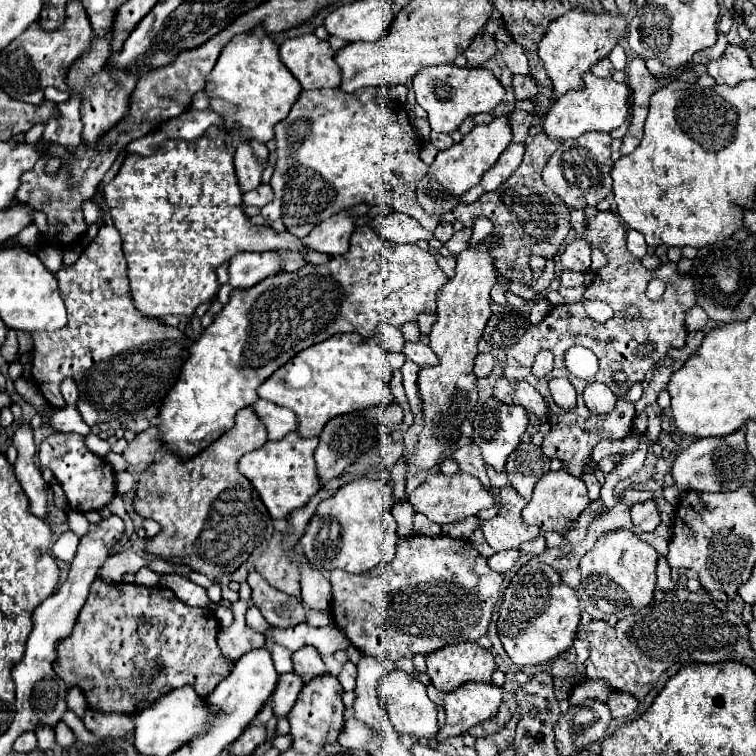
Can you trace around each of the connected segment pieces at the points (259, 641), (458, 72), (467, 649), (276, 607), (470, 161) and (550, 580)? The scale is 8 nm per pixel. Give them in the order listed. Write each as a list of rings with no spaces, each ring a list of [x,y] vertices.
[[[244,601],[232,603],[232,611],[234,611],[234,623],[222,629],[218,635],[218,645],[228,661],[236,661],[240,655],[248,653],[250,649],[264,645],[264,635],[252,631],[244,621],[246,603]]]
[[[438,65],[438,67],[426,67],[422,69],[414,81],[412,89],[416,93],[418,105],[428,113],[430,127],[434,131],[452,133],[458,129],[458,125],[468,117],[476,113],[492,113],[494,107],[504,97],[502,83],[494,77],[490,69],[484,67],[456,67],[456,65]]]
[[[476,641],[454,643],[426,657],[428,677],[440,691],[452,691],[466,681],[490,683],[496,669],[494,655]]]
[[[248,571],[248,585],[252,587],[254,605],[260,609],[270,625],[288,629],[292,625],[298,625],[300,621],[306,621],[306,609],[302,601],[268,585],[268,581],[264,581],[258,571]]]
[[[494,117],[488,125],[476,125],[464,139],[456,145],[452,145],[446,151],[440,151],[434,159],[434,163],[428,169],[428,175],[418,183],[418,203],[428,215],[444,215],[452,211],[458,203],[458,197],[468,191],[470,187],[478,185],[484,171],[488,171],[496,159],[508,149],[512,143],[512,127],[510,117]]]
[[[536,557],[530,559],[512,577],[508,589],[504,591],[504,603],[498,617],[498,633],[508,657],[520,665],[542,665],[568,647],[576,639],[576,629],[580,623],[580,607],[574,589],[562,583],[560,575]]]

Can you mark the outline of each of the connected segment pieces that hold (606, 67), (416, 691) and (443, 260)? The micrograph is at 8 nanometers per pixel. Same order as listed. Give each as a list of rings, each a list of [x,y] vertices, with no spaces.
[[[604,57],[604,59],[600,59],[598,63],[594,63],[594,65],[592,65],[590,73],[592,73],[592,75],[596,75],[596,77],[612,77],[614,67],[612,67],[610,59],[608,59],[608,57]]]
[[[392,671],[380,681],[380,695],[384,699],[386,711],[394,729],[400,735],[410,735],[416,739],[434,739],[438,733],[438,719],[436,719],[436,705],[426,695],[426,685],[404,671]]]
[[[437,254],[435,258],[440,269],[442,269],[442,271],[448,275],[448,279],[453,277],[456,266],[456,259],[452,256],[444,257],[440,254]]]

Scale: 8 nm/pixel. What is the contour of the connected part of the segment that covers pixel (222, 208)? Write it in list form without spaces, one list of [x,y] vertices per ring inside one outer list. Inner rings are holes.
[[[220,127],[208,131],[192,141],[166,141],[154,155],[128,155],[118,175],[104,187],[106,205],[110,207],[114,227],[122,235],[122,249],[128,263],[130,293],[148,317],[164,315],[192,315],[200,303],[214,299],[220,283],[216,267],[230,261],[240,251],[298,251],[308,263],[326,263],[330,255],[312,251],[302,245],[302,239],[284,231],[276,233],[268,225],[252,225],[242,209],[242,191],[234,173],[234,149],[238,139]]]

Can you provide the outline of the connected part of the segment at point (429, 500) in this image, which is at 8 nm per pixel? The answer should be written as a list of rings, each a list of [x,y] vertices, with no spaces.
[[[458,471],[456,475],[444,475],[444,473],[430,475],[420,487],[416,487],[408,495],[408,501],[414,505],[416,511],[424,513],[430,521],[434,521],[438,525],[462,521],[464,517],[478,515],[482,509],[488,509],[494,505],[492,493],[486,491],[486,487],[480,483],[480,479],[474,475],[468,475],[468,473],[462,473],[462,471]]]

